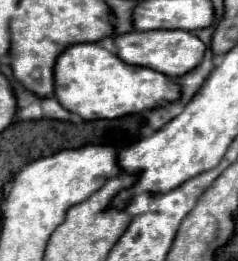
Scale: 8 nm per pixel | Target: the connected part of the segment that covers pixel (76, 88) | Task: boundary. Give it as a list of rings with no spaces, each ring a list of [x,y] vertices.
[[[78,43],[66,47],[54,65],[54,95],[58,103],[78,113],[82,119],[116,119],[130,113],[154,109],[160,101],[176,101],[180,85],[148,67],[126,65],[114,53],[98,47],[96,43]]]

